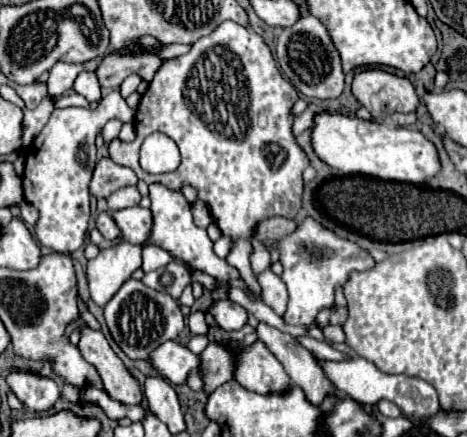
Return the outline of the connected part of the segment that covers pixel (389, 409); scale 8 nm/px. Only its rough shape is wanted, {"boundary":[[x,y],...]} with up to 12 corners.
{"boundary":[[378,400],[376,406],[384,416],[396,418],[402,414],[390,400]]}

